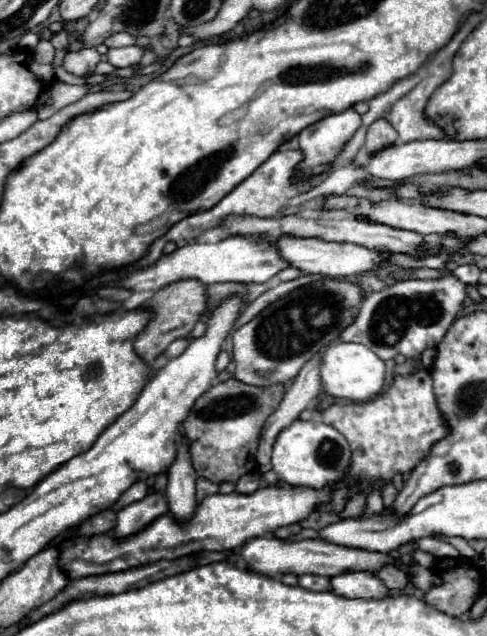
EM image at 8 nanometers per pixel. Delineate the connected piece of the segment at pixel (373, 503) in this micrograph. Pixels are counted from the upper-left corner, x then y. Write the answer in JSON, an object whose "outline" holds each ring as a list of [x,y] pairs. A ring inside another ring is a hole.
{"outline":[[[374,488],[374,490],[370,492],[368,500],[366,500],[366,508],[364,508],[362,516],[358,516],[358,518],[370,518],[370,516],[374,516],[374,514],[380,514],[382,510],[384,510],[384,504],[382,504],[382,498],[380,498],[380,490]]]}

